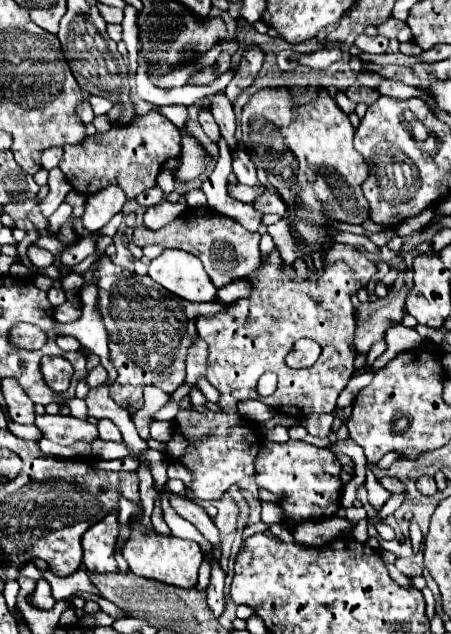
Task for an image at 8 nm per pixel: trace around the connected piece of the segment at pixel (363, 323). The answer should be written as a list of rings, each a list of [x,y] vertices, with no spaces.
[[[406,268],[404,272],[400,272],[392,290],[384,298],[362,304],[355,294],[352,296],[352,304],[360,312],[360,318],[356,322],[358,352],[368,352],[374,342],[384,338],[386,328],[392,322],[402,322],[402,318],[406,316],[404,298],[410,286],[412,286],[412,268]]]

